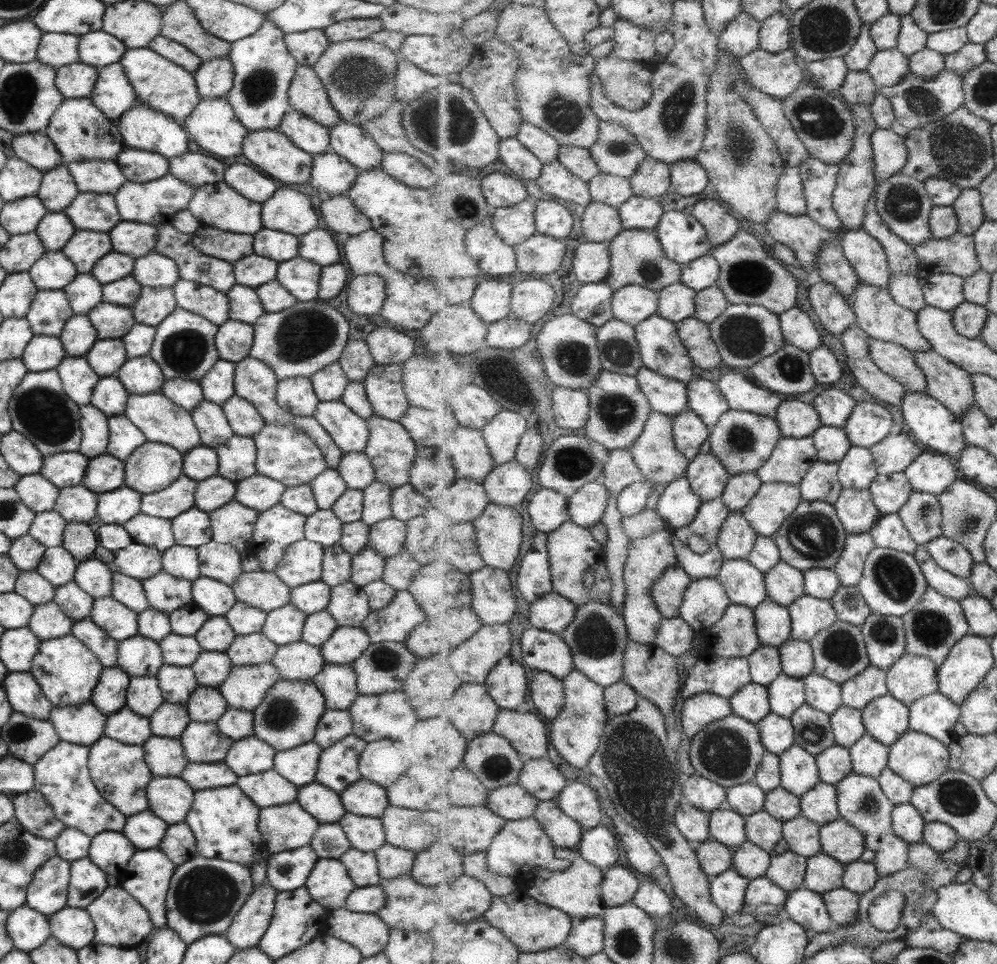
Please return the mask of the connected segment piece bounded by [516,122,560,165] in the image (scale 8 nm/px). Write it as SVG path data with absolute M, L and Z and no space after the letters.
M523 123L516 136L531 152L534 152L544 165L559 159L560 144L545 129L535 124Z

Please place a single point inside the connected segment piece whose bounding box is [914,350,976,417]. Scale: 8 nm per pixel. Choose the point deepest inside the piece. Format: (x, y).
(952, 385)

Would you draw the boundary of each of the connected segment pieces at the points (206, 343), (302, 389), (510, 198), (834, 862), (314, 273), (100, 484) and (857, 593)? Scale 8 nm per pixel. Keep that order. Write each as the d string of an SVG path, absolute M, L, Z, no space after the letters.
M175 307L155 327L154 339L147 355L159 366L165 379L198 381L220 359L214 345L217 329L217 325L202 316Z
M303 377L277 381L275 398L286 413L304 417L312 417L320 401L315 396L310 380Z
M497 171L483 178L482 191L493 208L515 206L524 200L531 199L523 181Z
M821 851L809 857L806 868L805 888L822 895L843 887L846 864Z
M299 255L278 263L274 278L297 301L307 302L316 298L320 266Z
M103 454L88 460L81 485L97 496L116 490L123 485L123 481L123 461Z
M841 585L832 603L841 620L857 626L865 624L868 616L873 613L858 586Z

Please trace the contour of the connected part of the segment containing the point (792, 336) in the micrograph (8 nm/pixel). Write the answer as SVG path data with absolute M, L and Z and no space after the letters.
M791 308L779 315L782 332L789 344L810 353L821 346L822 334L819 334L819 330L815 328L813 320L809 318L810 314L803 312L801 308Z

